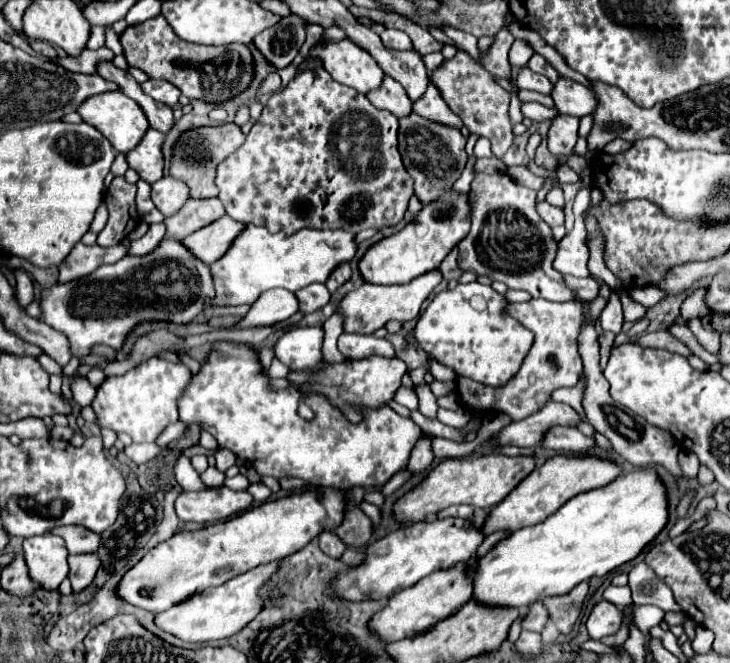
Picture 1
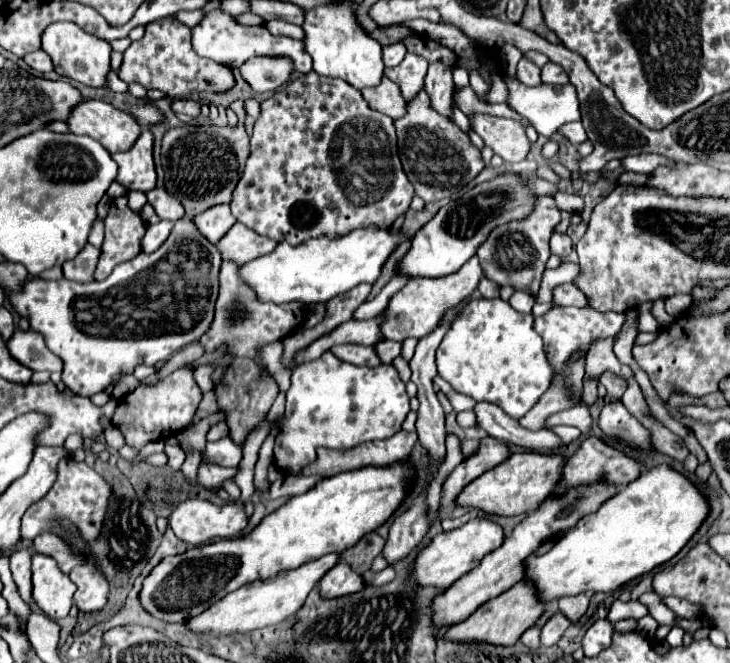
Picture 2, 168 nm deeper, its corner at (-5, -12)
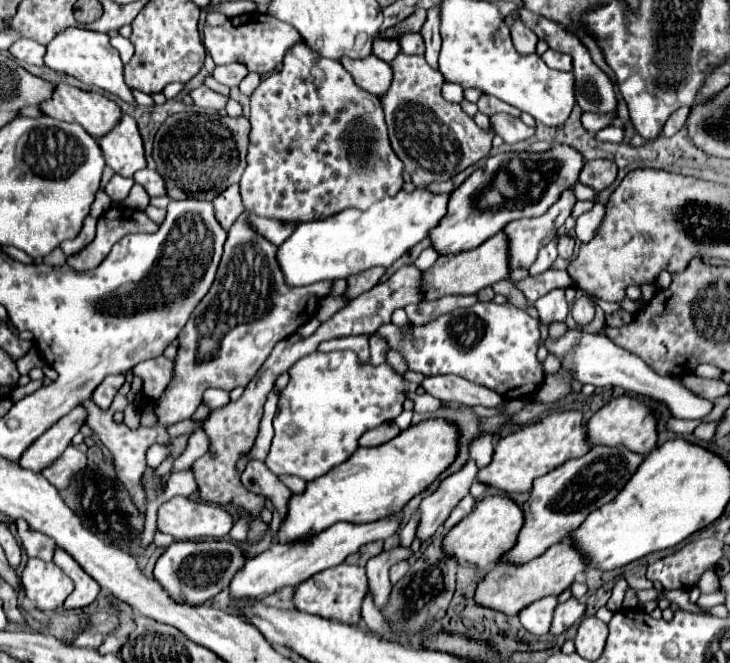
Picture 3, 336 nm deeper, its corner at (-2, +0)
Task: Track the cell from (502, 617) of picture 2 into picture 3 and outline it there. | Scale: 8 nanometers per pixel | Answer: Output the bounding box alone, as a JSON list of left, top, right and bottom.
[475,542,587,616]

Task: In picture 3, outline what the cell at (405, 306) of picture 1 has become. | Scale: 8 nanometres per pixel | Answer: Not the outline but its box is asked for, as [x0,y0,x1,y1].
[423,232,511,300]

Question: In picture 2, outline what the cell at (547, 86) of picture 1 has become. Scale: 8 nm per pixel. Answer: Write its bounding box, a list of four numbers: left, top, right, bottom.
[518,58,542,86]

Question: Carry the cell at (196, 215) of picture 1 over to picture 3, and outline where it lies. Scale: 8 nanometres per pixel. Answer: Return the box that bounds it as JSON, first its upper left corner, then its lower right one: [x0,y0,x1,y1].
[215,184,243,230]

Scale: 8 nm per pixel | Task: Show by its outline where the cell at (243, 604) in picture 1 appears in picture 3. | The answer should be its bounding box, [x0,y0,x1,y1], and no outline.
[231,514,403,598]

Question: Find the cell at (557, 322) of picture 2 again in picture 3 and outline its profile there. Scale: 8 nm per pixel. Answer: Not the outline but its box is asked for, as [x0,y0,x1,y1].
[535,288,569,326]

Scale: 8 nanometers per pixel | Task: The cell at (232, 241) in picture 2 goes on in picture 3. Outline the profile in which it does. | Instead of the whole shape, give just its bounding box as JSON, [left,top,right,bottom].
[251,214,299,244]

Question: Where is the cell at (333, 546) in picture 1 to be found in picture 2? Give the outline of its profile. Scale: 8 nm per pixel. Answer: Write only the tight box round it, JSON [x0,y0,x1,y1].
[322,560,364,596]

